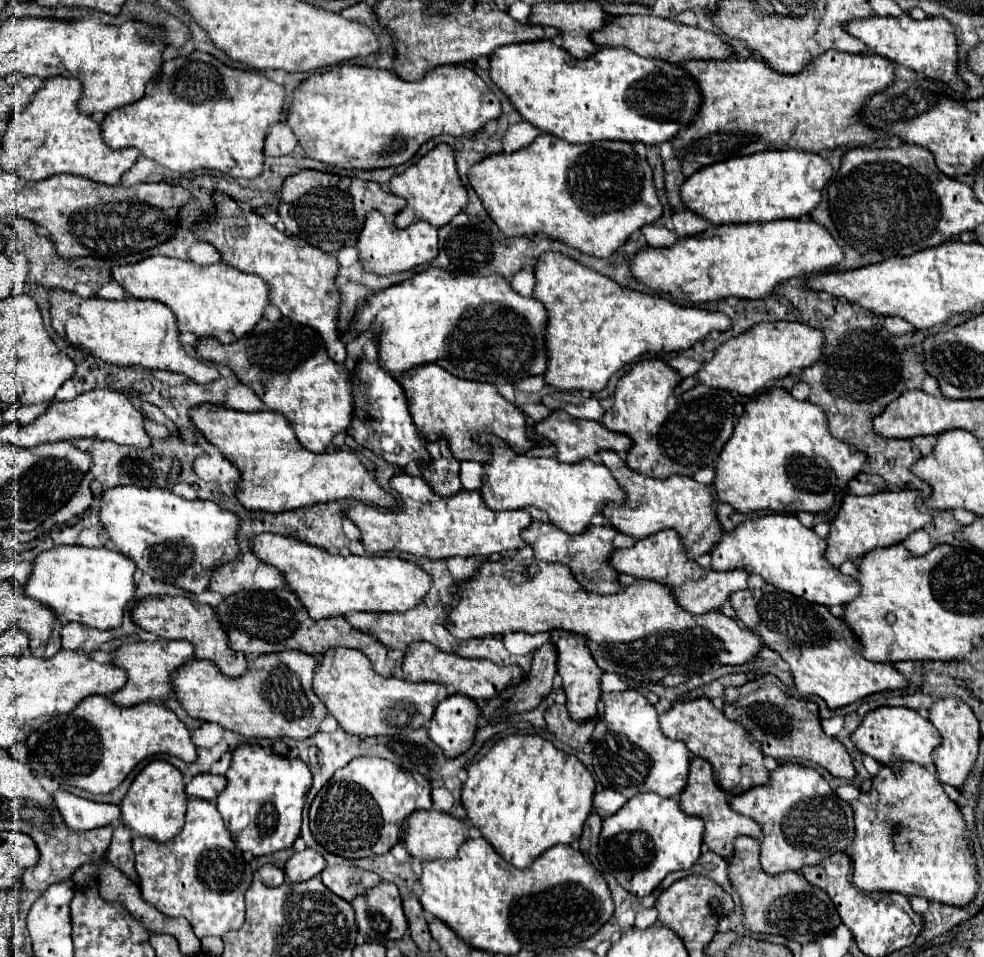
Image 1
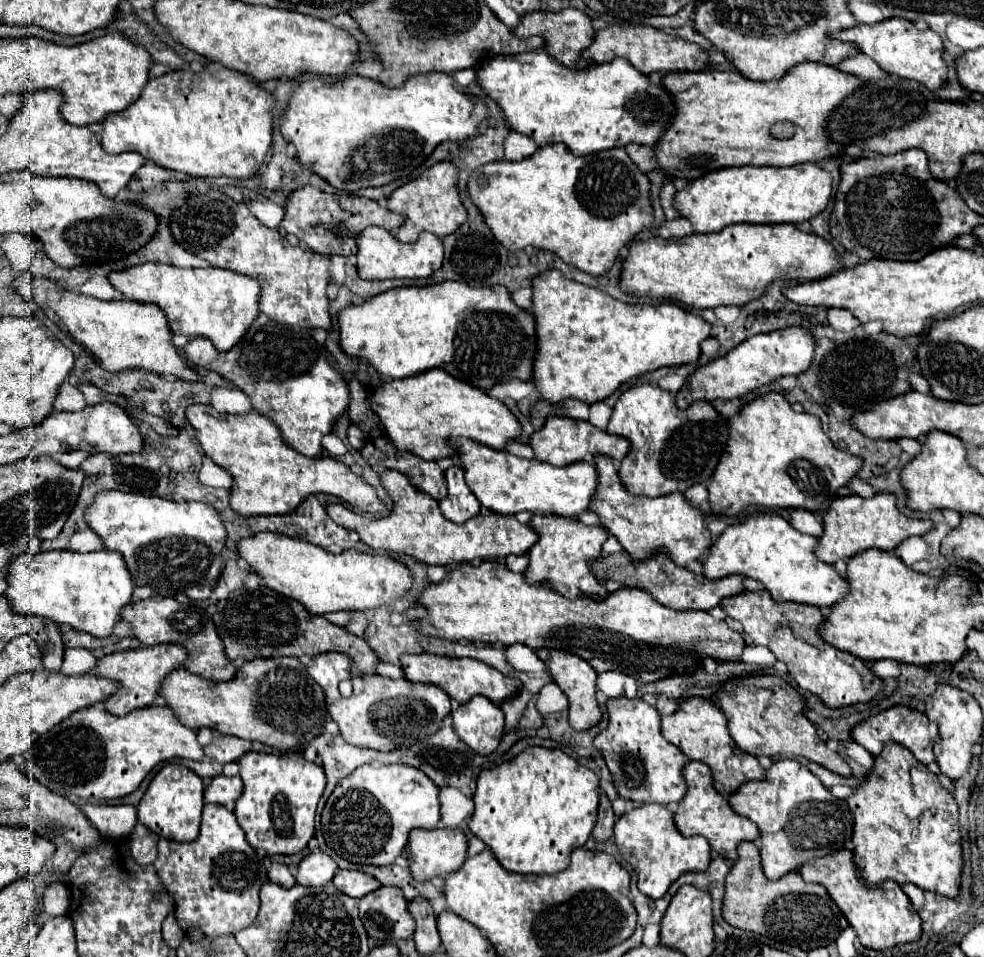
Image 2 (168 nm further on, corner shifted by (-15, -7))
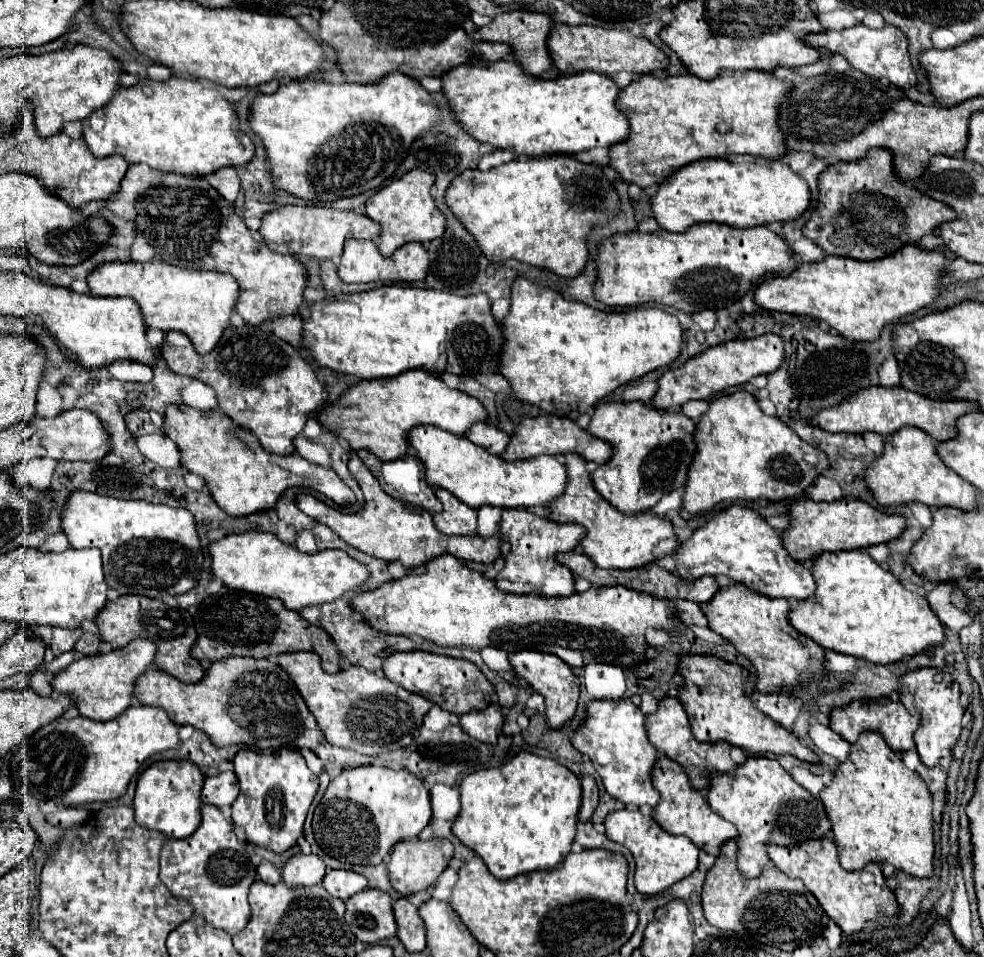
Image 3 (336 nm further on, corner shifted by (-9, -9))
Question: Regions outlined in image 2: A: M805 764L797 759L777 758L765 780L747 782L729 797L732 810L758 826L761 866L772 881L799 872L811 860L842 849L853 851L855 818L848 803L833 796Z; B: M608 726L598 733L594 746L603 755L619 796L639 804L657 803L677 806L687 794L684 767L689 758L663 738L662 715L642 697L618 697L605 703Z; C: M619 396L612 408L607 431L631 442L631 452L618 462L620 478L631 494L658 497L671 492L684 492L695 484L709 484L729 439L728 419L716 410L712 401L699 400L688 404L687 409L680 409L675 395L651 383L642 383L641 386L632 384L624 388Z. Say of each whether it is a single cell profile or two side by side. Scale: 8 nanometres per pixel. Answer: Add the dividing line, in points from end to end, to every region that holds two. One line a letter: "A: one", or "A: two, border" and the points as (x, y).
A: one
B: one
C: one

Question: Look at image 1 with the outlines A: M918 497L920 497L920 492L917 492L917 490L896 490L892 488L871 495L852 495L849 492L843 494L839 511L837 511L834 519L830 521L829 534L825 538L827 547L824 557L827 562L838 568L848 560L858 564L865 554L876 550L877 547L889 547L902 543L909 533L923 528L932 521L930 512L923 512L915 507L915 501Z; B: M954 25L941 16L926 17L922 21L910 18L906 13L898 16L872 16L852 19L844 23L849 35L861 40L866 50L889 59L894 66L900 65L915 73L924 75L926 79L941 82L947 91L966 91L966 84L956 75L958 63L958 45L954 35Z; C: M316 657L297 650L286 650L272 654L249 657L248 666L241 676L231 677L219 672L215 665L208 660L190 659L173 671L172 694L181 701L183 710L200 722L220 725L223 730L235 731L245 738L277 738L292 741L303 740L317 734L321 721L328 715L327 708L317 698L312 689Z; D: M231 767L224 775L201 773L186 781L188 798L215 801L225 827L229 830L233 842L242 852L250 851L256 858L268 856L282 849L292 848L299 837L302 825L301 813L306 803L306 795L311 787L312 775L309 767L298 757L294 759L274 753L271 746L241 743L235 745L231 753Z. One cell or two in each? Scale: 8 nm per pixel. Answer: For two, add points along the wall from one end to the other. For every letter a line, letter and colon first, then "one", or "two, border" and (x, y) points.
A: one
B: one
C: one
D: two, border (223, 776), (226, 778), (226, 784), (215, 801)

